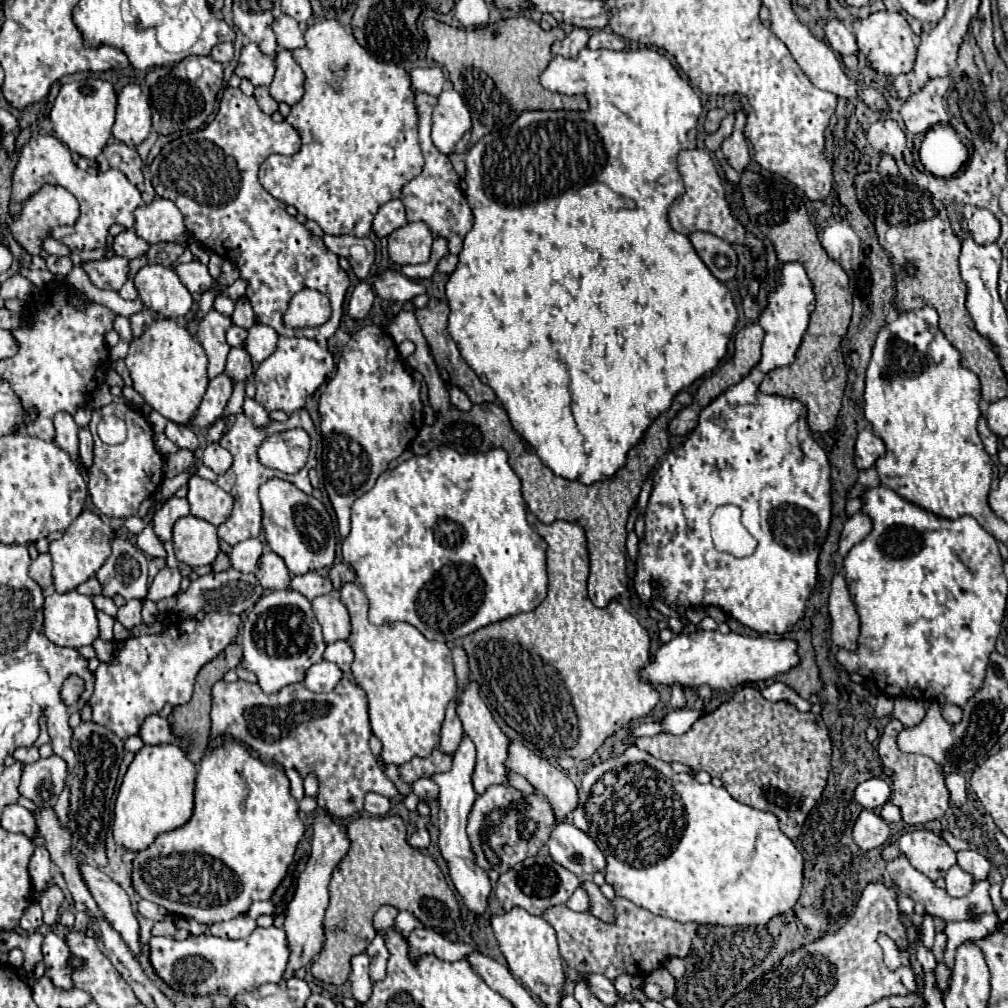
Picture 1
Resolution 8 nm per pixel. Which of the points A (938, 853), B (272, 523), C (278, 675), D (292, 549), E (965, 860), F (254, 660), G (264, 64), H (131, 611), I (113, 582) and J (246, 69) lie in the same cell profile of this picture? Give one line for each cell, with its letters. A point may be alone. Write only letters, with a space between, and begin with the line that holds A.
A
B D
C F
E
G J
H
I

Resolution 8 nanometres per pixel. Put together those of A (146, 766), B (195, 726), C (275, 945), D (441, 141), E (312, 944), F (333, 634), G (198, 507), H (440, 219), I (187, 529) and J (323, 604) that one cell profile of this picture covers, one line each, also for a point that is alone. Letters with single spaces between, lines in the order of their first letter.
A
B
C
D
E
F J
G
H
I

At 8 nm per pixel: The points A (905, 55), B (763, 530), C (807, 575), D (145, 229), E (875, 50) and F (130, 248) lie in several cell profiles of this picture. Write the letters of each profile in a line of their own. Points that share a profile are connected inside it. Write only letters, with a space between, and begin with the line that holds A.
A E
B C
D
F

